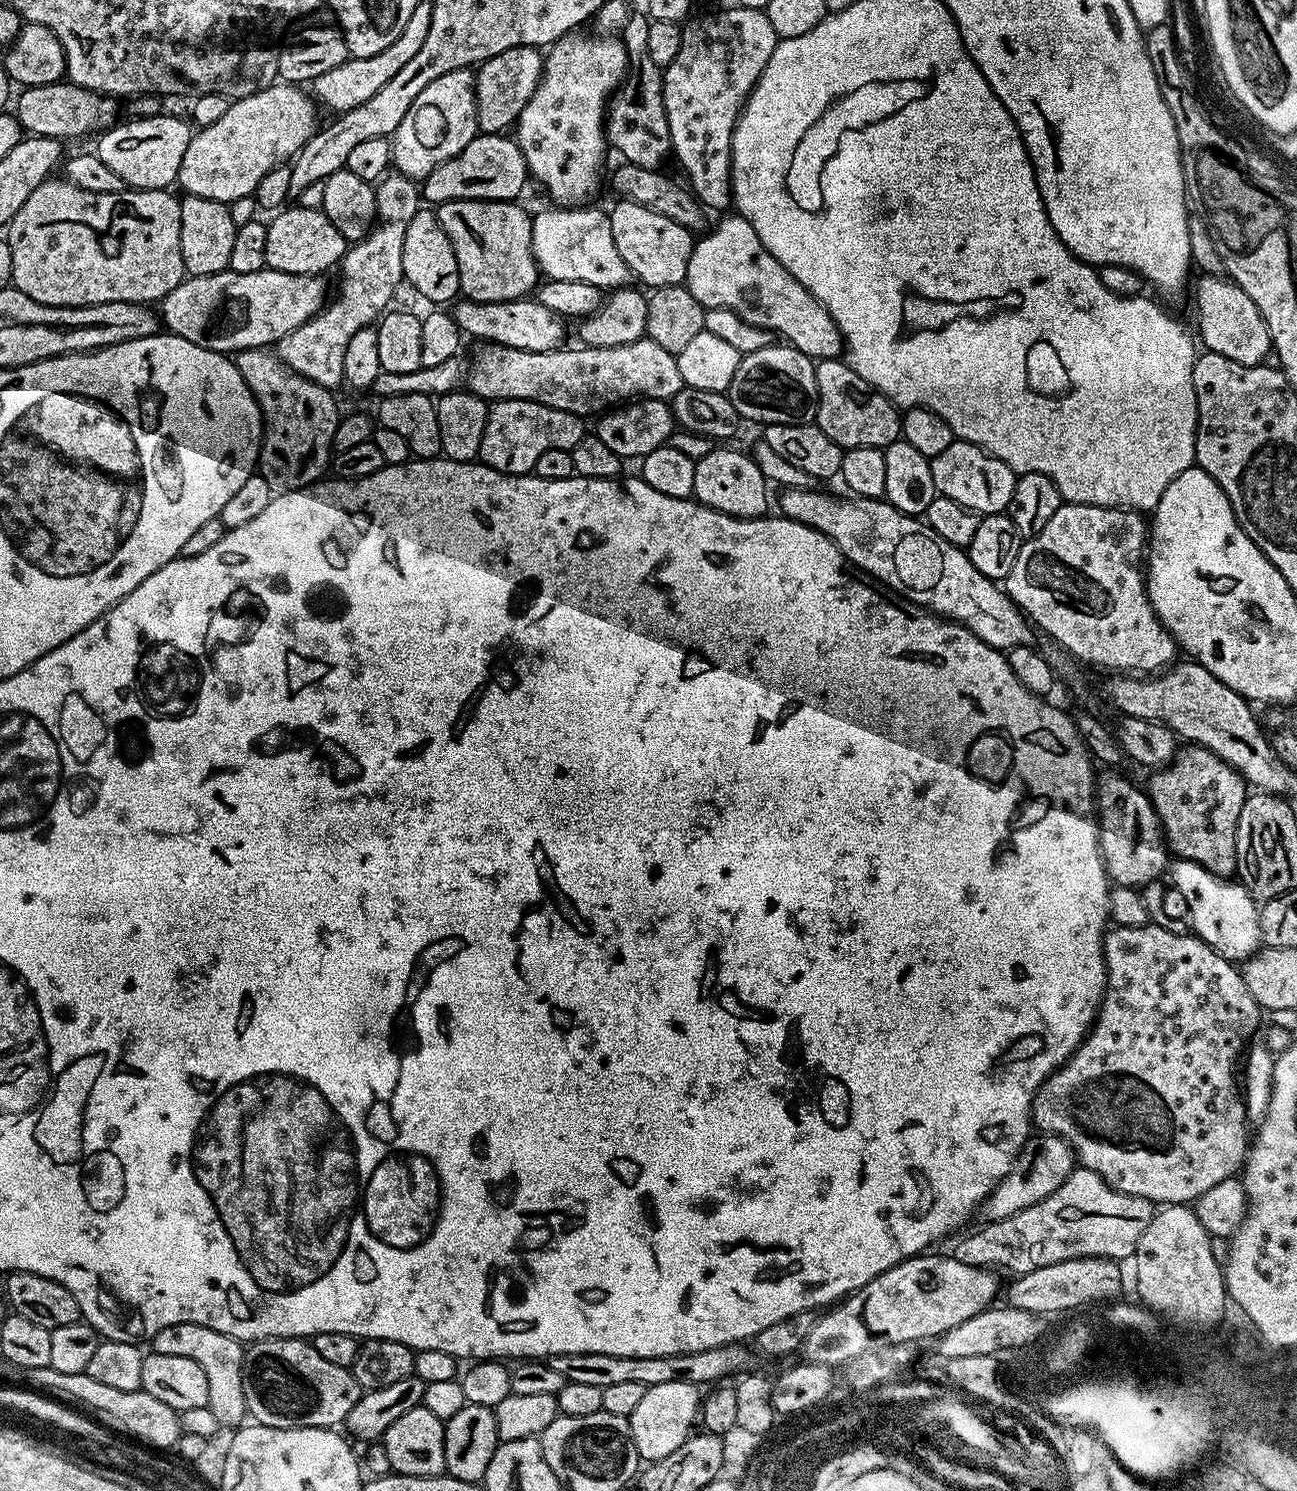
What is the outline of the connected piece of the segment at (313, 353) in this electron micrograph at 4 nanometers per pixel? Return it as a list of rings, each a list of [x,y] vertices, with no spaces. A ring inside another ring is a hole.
[[[388,174],[375,185],[376,220],[360,240],[355,241],[338,265],[340,289],[325,303],[324,309],[310,318],[298,330],[290,330],[274,346],[277,356],[288,371],[305,376],[310,382],[329,390],[344,384],[342,358],[346,346],[358,330],[375,325],[384,315],[396,287],[404,280],[402,245],[406,243],[406,229],[410,218],[422,206],[422,192],[417,181],[408,176]]]

